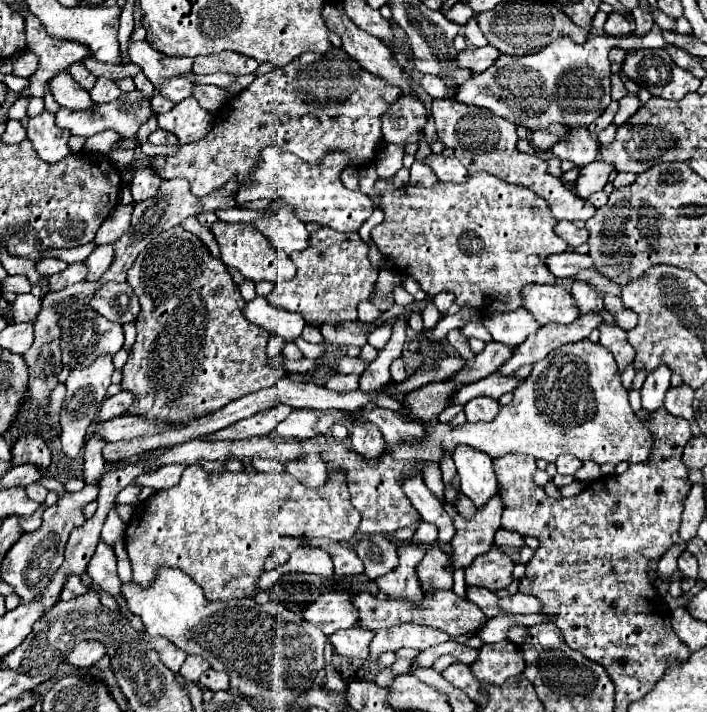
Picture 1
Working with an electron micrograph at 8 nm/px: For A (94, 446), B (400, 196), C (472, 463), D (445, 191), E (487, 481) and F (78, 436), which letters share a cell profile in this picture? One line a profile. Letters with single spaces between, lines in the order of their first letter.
A
B D
C E
F

